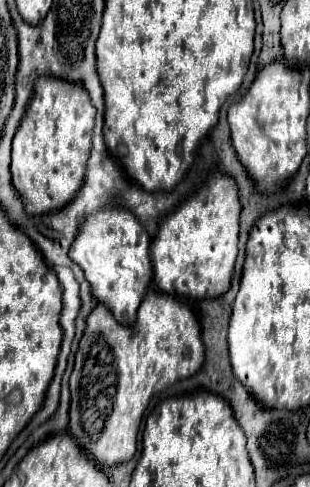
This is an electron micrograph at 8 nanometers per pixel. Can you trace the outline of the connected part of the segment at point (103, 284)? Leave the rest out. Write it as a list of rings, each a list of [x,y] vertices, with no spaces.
[[[112,203],[102,207],[102,211],[96,211],[96,215],[88,215],[70,247],[68,257],[80,265],[92,287],[92,295],[112,311],[114,319],[122,325],[132,325],[152,277],[150,235],[136,221],[134,213]]]

